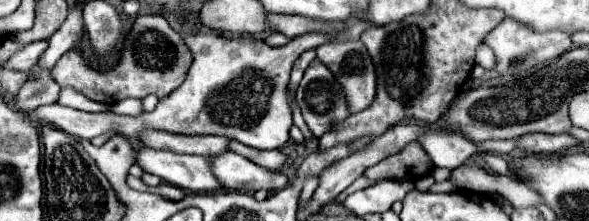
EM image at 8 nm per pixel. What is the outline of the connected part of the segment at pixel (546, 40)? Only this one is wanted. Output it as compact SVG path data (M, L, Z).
M504 17L502 23L490 31L484 39L484 43L494 51L496 55L496 65L494 71L500 77L506 75L516 75L516 73L524 73L532 67L550 63L552 59L558 59L562 53L566 53L572 47L570 35L562 33L562 31L550 31L550 33L534 33L534 29L530 29L528 25L518 25L518 21L510 21L510 17Z

